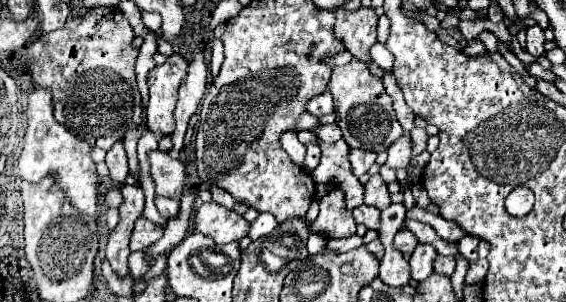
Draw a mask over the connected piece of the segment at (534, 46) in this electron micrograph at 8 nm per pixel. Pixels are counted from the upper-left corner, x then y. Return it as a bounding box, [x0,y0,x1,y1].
[525,25,545,57]

